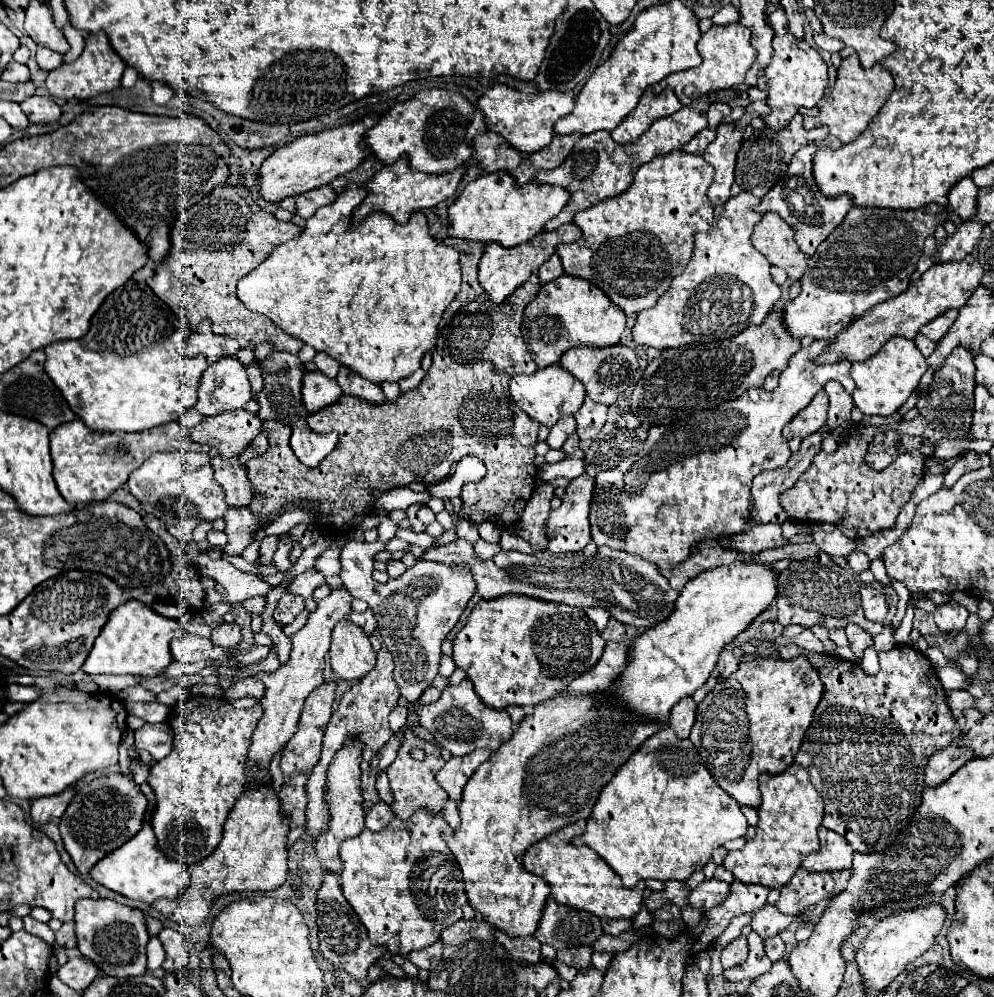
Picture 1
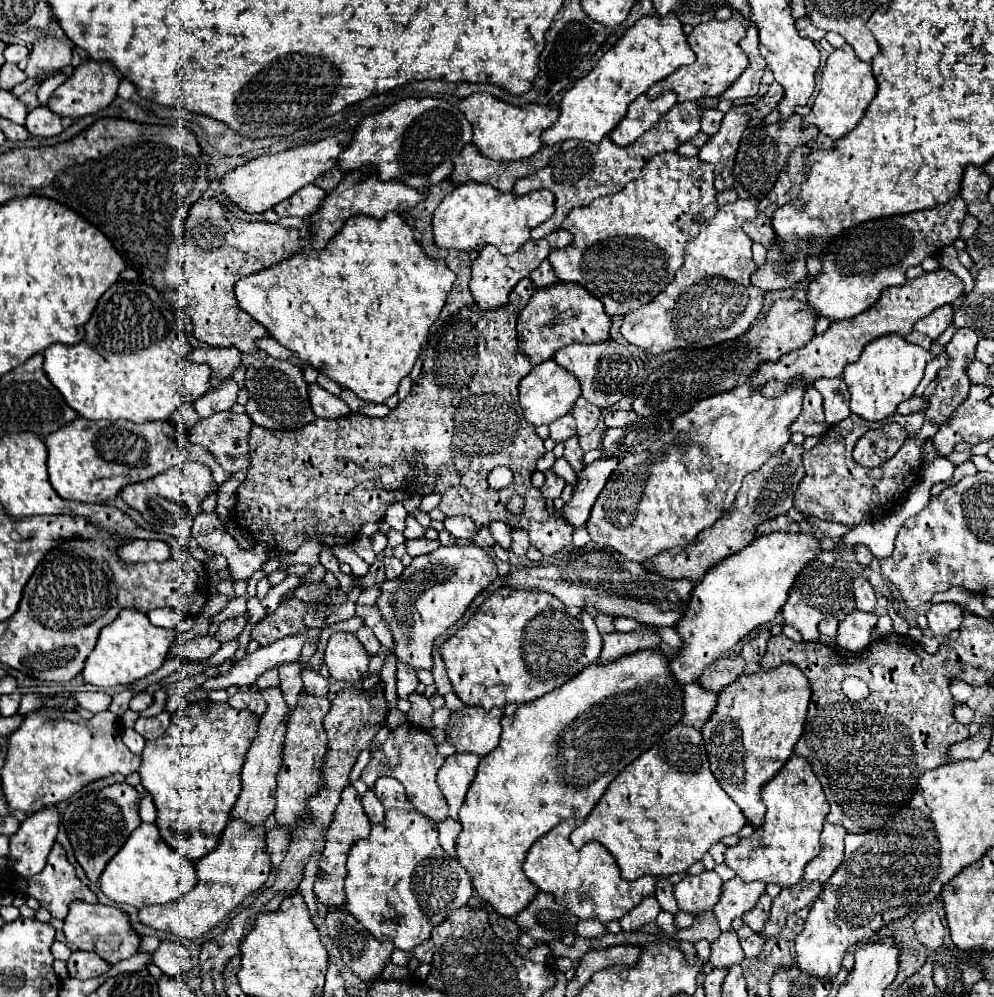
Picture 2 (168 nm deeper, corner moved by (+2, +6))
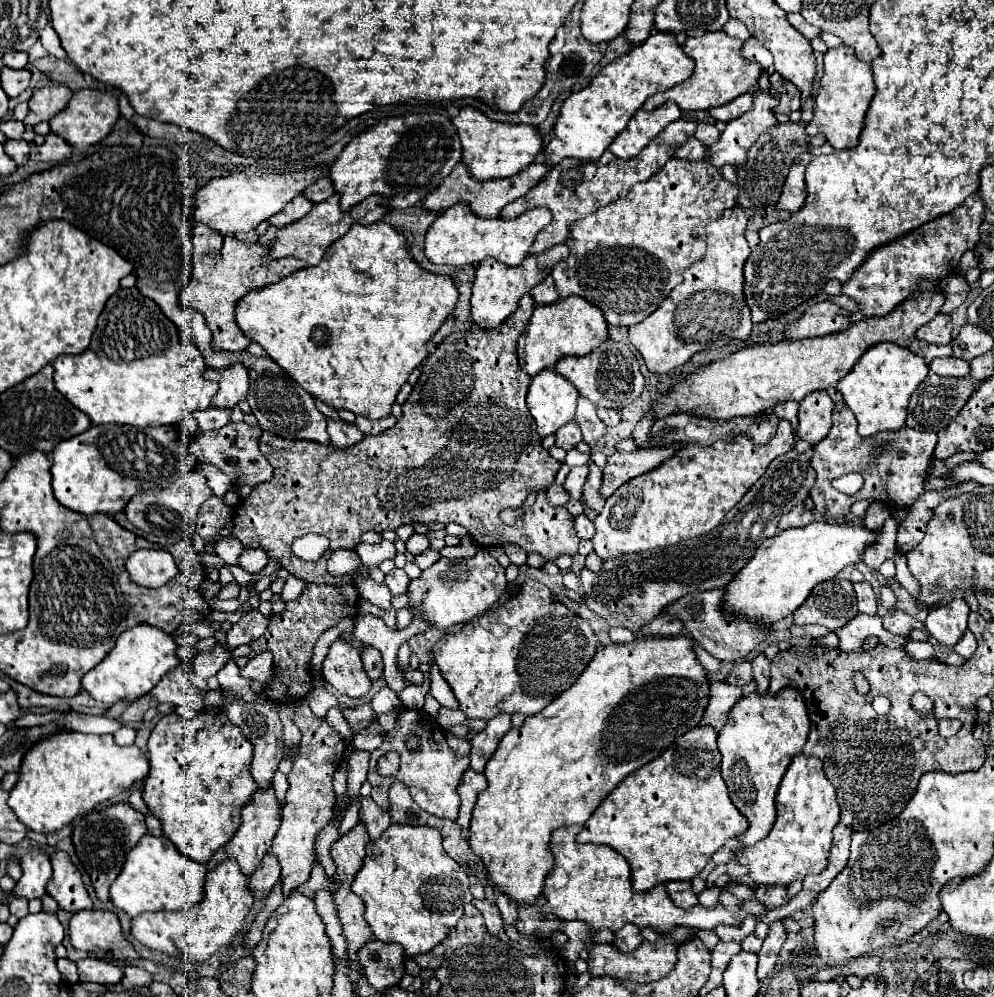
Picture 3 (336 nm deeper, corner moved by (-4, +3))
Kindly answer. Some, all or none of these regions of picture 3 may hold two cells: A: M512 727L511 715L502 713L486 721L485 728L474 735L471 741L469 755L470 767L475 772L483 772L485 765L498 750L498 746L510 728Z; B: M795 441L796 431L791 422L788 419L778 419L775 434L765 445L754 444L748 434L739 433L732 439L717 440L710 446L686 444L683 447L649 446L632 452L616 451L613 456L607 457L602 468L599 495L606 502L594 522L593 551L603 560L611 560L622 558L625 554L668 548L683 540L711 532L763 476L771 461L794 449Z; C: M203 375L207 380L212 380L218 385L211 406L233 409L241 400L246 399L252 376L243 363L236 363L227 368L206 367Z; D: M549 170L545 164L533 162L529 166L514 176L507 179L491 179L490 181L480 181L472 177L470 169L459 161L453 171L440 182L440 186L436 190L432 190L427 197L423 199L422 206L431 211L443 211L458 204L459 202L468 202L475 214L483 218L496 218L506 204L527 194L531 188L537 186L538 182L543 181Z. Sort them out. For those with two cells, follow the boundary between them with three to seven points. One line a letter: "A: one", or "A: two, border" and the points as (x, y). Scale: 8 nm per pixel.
A: one
B: two, border (679, 446), (674, 453), (649, 471), (625, 481), (606, 501)
C: one
D: one

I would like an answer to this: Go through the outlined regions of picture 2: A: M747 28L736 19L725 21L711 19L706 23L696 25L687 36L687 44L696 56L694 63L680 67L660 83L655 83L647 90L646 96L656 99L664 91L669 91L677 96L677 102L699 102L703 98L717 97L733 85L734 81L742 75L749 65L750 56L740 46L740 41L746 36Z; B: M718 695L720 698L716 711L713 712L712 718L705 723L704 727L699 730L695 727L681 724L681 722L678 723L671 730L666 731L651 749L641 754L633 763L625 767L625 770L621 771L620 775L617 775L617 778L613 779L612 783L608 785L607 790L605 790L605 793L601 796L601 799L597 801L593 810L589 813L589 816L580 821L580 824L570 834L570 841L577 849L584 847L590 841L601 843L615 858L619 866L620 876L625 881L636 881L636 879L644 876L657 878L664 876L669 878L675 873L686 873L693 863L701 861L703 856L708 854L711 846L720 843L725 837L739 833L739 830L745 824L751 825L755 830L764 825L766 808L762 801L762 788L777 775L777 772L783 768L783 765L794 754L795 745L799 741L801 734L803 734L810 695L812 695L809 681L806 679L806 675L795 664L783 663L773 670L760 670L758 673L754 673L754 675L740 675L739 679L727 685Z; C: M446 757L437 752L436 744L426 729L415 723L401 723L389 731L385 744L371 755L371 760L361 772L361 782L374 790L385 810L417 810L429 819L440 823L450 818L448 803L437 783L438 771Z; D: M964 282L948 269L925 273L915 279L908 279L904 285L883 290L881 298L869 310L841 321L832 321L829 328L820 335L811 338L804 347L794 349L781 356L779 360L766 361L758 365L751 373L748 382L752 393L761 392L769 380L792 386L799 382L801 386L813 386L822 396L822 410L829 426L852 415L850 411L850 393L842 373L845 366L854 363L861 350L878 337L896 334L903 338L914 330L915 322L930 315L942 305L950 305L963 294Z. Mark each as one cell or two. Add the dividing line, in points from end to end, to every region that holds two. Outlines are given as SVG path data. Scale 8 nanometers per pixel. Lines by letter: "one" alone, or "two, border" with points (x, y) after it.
A: one
B: two, border (700, 729), (710, 770), (722, 790), (740, 808), (747, 823)
C: two, border (374, 789), (373, 785), (383, 775), (393, 776), (404, 787), (406, 797), (414, 809)
D: two, border (841, 377), (819, 377), (812, 385)

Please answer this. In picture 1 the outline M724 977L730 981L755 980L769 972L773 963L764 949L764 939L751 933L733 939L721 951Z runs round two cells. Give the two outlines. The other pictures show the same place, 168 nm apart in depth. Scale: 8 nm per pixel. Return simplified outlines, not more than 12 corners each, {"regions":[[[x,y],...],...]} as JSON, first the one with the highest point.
{"regions":[[[747,935],[748,957],[724,971],[730,981],[755,980],[773,963],[764,939]],[[747,937],[733,939],[721,952],[723,969],[741,965],[748,957]]]}

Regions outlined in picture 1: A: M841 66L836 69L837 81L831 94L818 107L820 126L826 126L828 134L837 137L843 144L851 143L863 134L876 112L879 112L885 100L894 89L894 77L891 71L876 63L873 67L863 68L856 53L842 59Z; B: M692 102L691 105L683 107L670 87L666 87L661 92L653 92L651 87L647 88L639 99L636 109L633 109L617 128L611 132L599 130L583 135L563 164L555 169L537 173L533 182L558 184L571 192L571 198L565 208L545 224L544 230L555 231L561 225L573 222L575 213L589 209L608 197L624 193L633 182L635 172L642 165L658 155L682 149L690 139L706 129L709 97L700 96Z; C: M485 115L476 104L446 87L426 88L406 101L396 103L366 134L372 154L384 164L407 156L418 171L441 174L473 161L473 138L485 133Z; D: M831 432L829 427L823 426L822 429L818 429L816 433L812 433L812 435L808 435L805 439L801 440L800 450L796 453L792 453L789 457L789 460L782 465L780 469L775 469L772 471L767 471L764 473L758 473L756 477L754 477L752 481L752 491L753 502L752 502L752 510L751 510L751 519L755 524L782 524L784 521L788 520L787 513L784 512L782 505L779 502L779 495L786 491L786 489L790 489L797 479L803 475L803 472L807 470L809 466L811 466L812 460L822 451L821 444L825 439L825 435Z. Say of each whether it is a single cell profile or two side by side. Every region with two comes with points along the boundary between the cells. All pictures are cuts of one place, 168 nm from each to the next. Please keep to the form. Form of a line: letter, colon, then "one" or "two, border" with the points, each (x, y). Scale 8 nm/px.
A: one
B: two, border (682, 107), (667, 116), (657, 118), (632, 142), (621, 144), (610, 136), (610, 132)
C: one
D: one

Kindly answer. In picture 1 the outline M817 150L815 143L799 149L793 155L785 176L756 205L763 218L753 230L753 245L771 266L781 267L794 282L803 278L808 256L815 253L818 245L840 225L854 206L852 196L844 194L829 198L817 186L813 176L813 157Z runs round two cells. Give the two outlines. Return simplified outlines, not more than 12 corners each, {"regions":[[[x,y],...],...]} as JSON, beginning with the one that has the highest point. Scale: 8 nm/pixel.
{"regions":[[[815,143],[802,147],[756,205],[777,213],[812,256],[854,206],[829,198],[813,176]],[[764,213],[752,242],[771,266],[800,282],[808,256],[777,213]]]}

